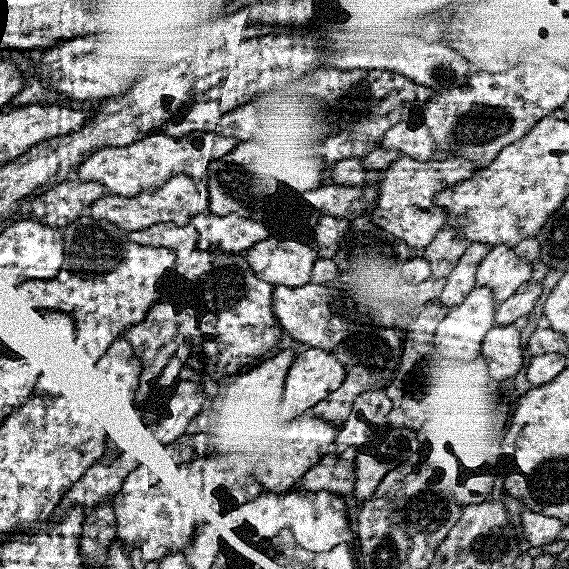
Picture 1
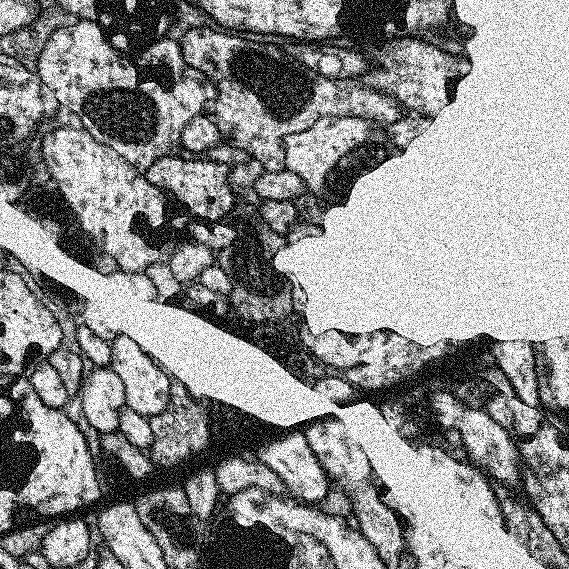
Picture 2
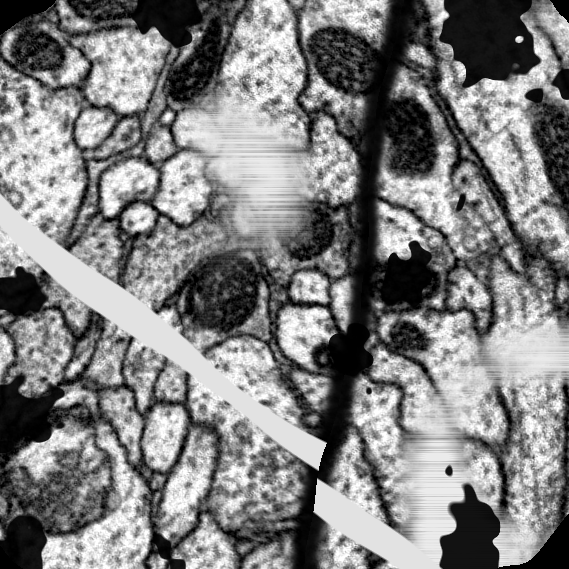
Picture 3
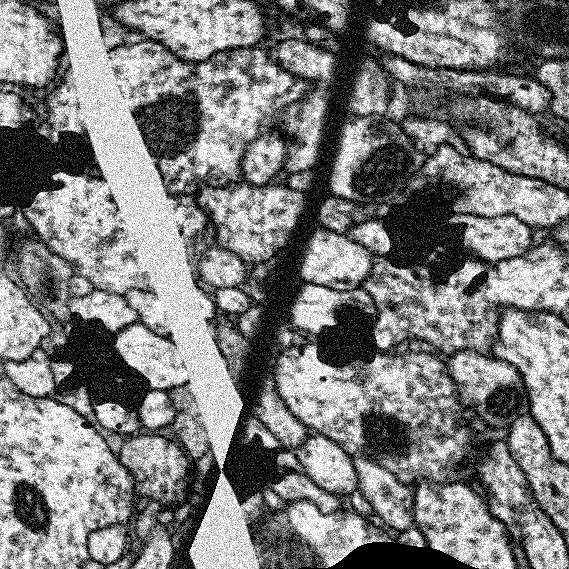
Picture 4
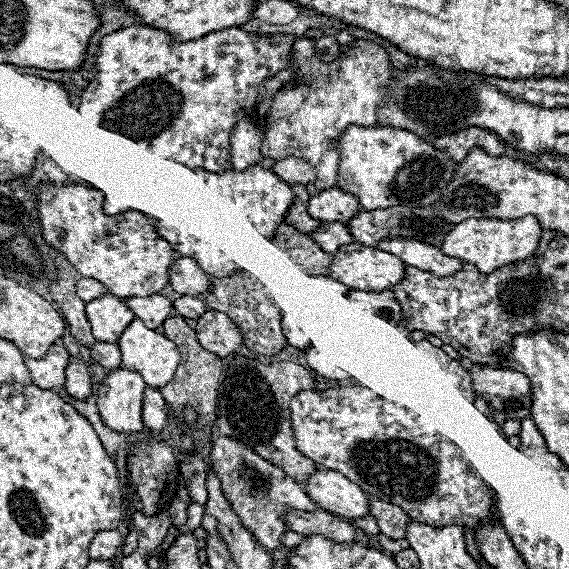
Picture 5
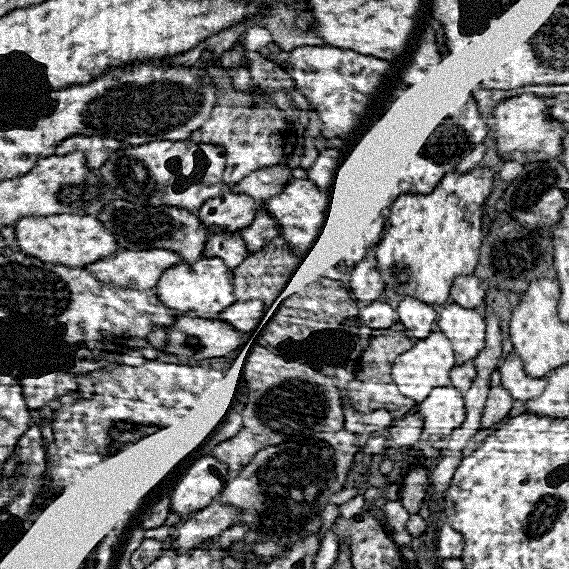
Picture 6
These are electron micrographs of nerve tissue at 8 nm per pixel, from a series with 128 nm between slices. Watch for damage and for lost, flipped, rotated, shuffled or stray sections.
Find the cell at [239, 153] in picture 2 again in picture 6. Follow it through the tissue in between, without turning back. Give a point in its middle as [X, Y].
[263, 184]

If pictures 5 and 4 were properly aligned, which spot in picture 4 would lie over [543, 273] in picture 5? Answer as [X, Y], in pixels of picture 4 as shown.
[540, 270]

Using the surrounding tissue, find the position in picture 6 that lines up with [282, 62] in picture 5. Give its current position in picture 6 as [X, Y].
[304, 79]

